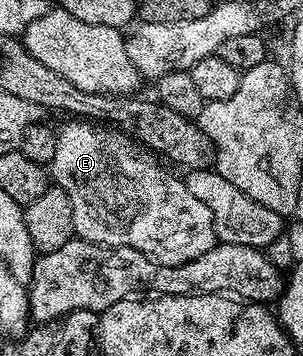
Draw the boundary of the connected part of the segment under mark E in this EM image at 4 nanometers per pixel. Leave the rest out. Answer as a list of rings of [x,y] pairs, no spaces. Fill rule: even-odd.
[[[84,118],[68,122],[55,132],[51,180],[71,198],[73,230],[80,239],[112,248],[134,248],[163,266],[191,262],[217,245],[211,210],[187,190],[176,171],[168,172],[148,160],[120,131]]]

